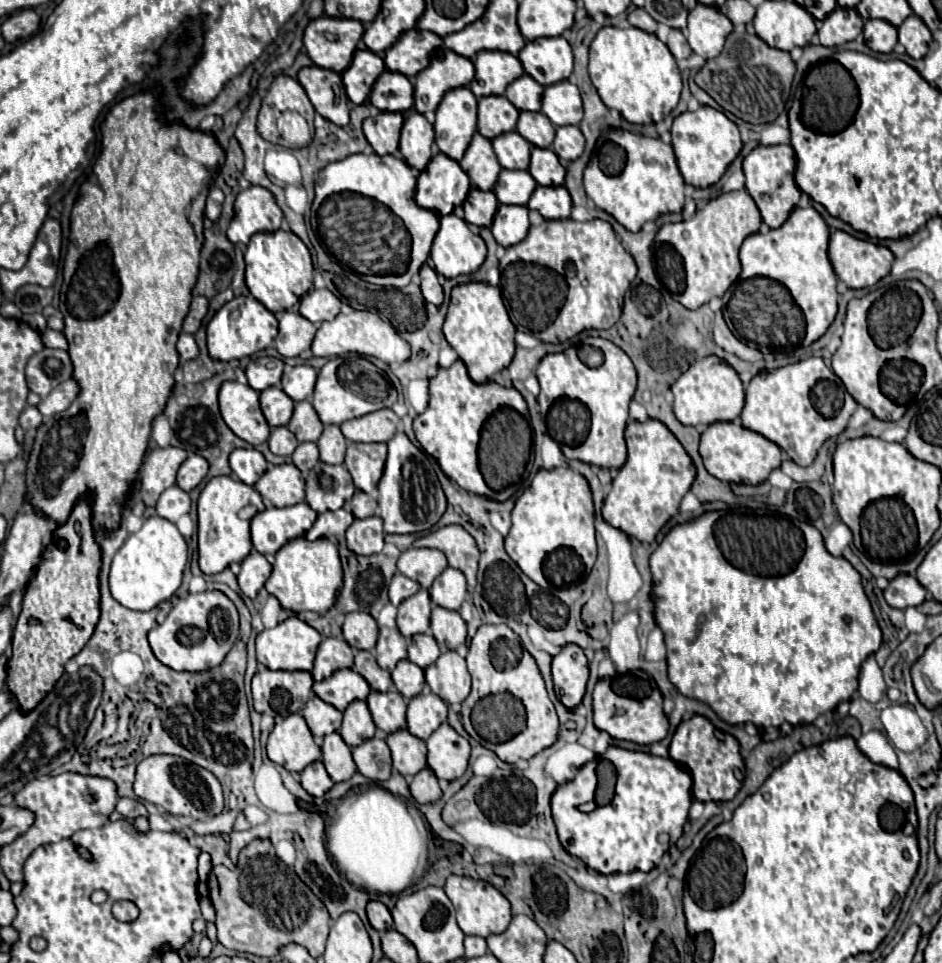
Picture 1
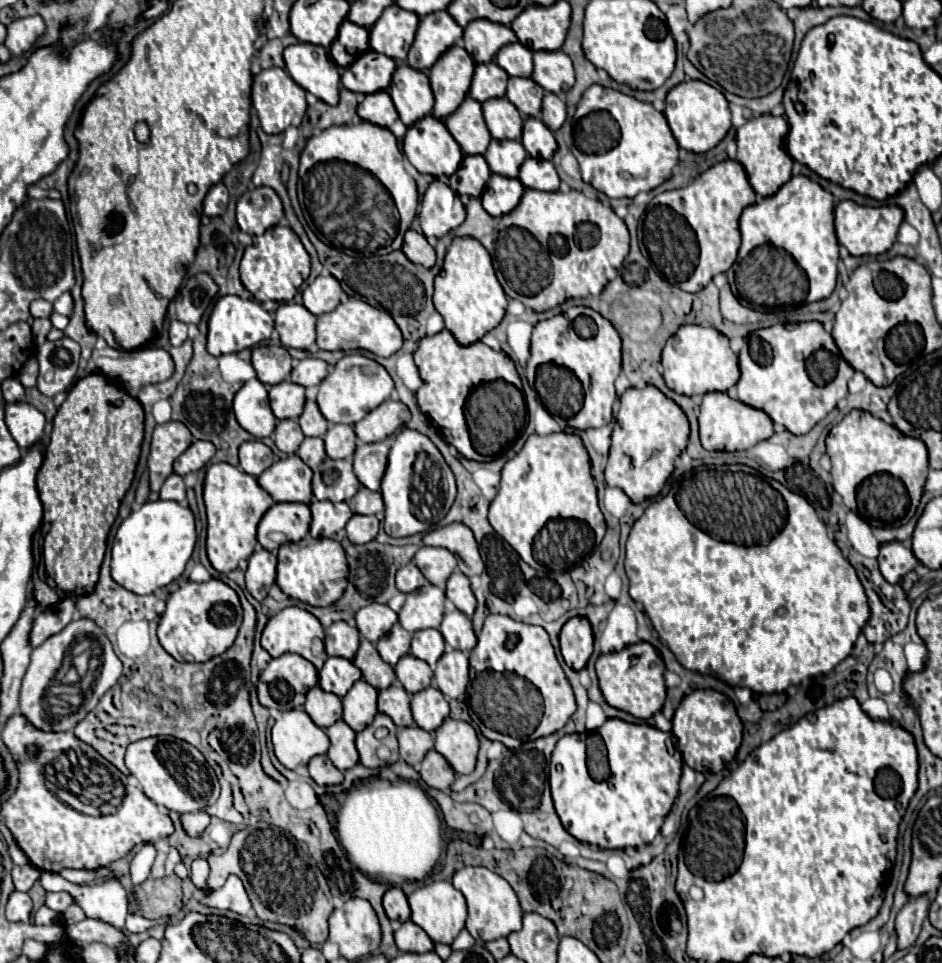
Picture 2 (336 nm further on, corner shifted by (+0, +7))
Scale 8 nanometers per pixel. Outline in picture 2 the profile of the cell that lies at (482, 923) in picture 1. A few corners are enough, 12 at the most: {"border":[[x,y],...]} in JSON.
{"border":[[465,866],[453,886],[467,900],[465,928],[489,942],[521,928],[509,882]]}

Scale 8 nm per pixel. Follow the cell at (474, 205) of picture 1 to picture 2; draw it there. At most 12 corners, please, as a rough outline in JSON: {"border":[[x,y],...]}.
{"border":[[465,156],[457,194],[479,198],[491,170],[483,156]]}

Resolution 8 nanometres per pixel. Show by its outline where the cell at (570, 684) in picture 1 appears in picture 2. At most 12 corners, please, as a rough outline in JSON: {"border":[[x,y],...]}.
{"border":[[571,618],[561,630],[561,654],[575,672],[593,654],[587,618]]}

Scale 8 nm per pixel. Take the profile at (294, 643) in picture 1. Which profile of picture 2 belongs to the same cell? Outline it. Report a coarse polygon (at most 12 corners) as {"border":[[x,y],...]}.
{"border":[[297,606],[269,618],[261,646],[273,658],[297,652],[319,670],[323,626]]}

